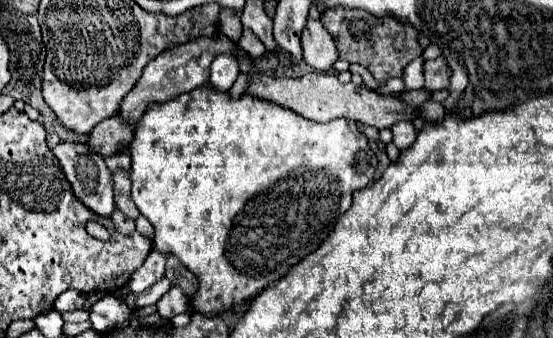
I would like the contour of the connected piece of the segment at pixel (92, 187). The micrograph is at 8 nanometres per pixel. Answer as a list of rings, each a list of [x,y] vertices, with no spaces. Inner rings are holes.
[[[60,142],[52,148],[52,152],[60,160],[62,170],[70,180],[78,200],[82,200],[92,212],[100,216],[110,216],[114,210],[114,192],[112,192],[112,176],[110,176],[112,172],[104,164],[104,158],[92,152],[86,144],[78,144],[78,142]]]

